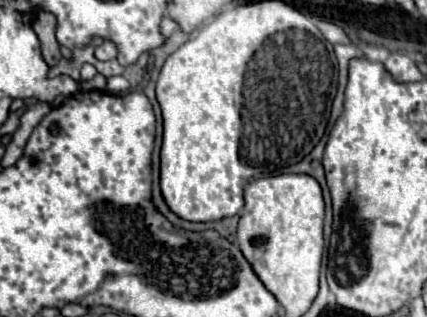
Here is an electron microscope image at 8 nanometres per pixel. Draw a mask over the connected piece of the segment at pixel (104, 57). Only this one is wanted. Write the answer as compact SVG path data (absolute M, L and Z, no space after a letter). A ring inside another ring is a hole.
M103 41L99 47L95 47L95 57L99 61L109 61L117 57L117 47L111 41Z

